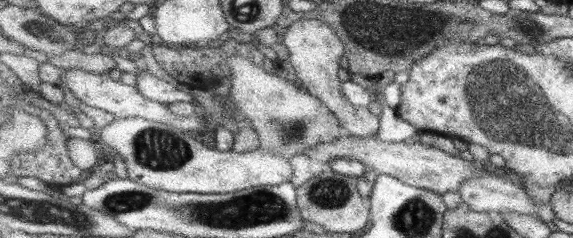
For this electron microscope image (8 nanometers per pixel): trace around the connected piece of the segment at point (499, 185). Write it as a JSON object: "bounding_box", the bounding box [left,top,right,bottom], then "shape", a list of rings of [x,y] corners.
{"bounding_box":[459,174,557,221],"shape":[[[496,174],[469,179],[461,185],[459,193],[464,202],[478,213],[515,211],[552,221],[557,215],[549,203],[535,203],[528,192],[512,180]]]}

